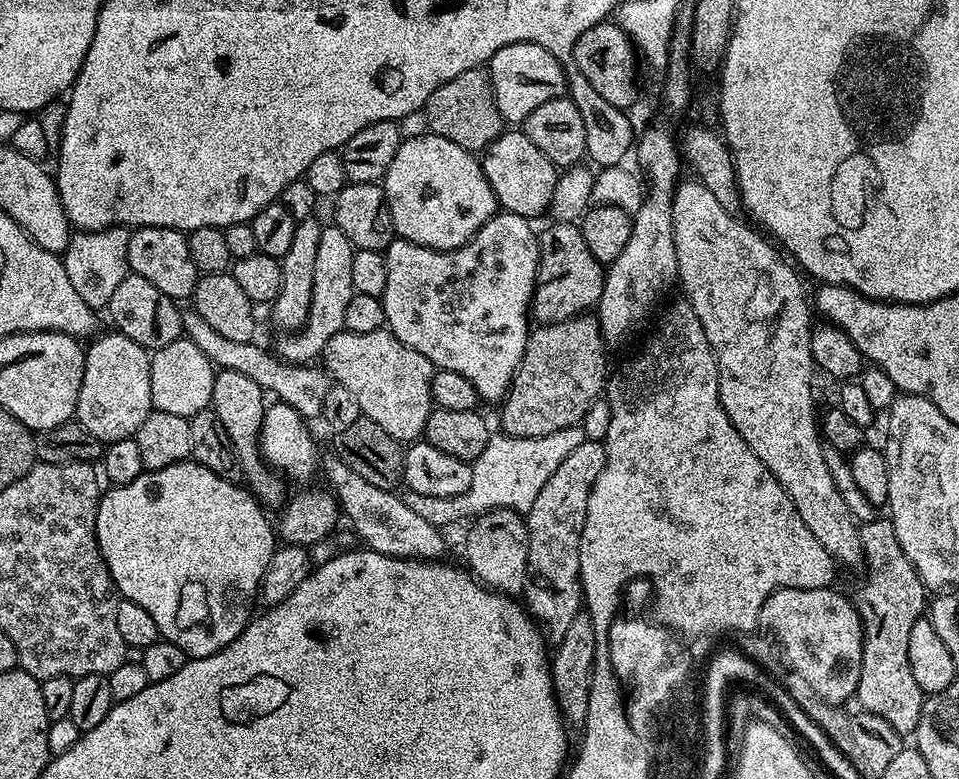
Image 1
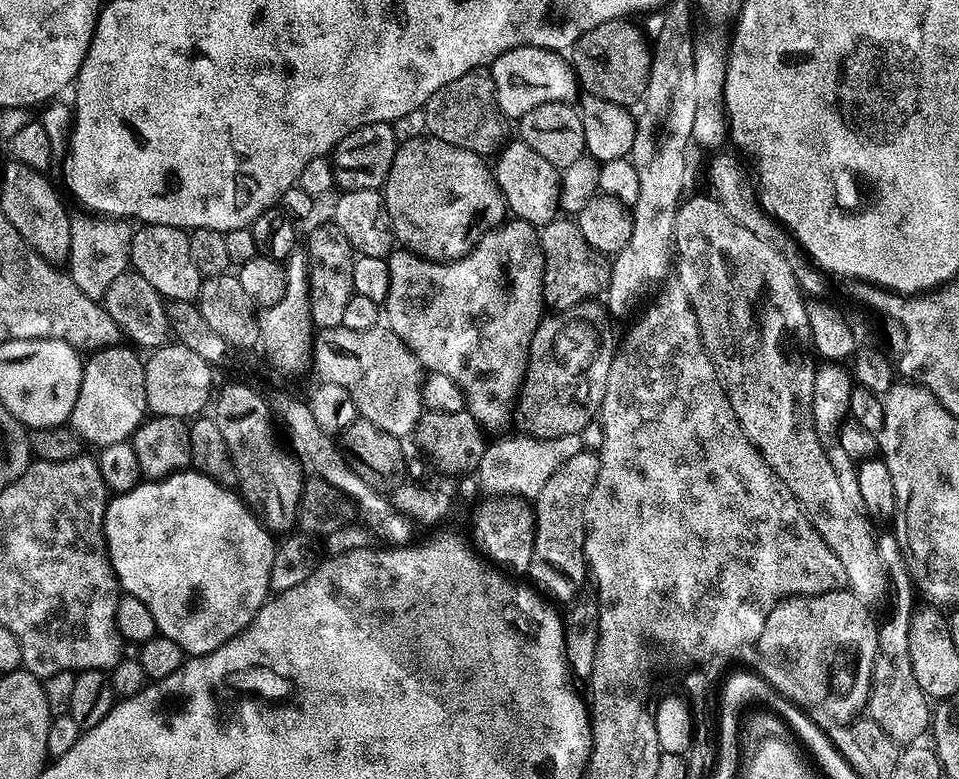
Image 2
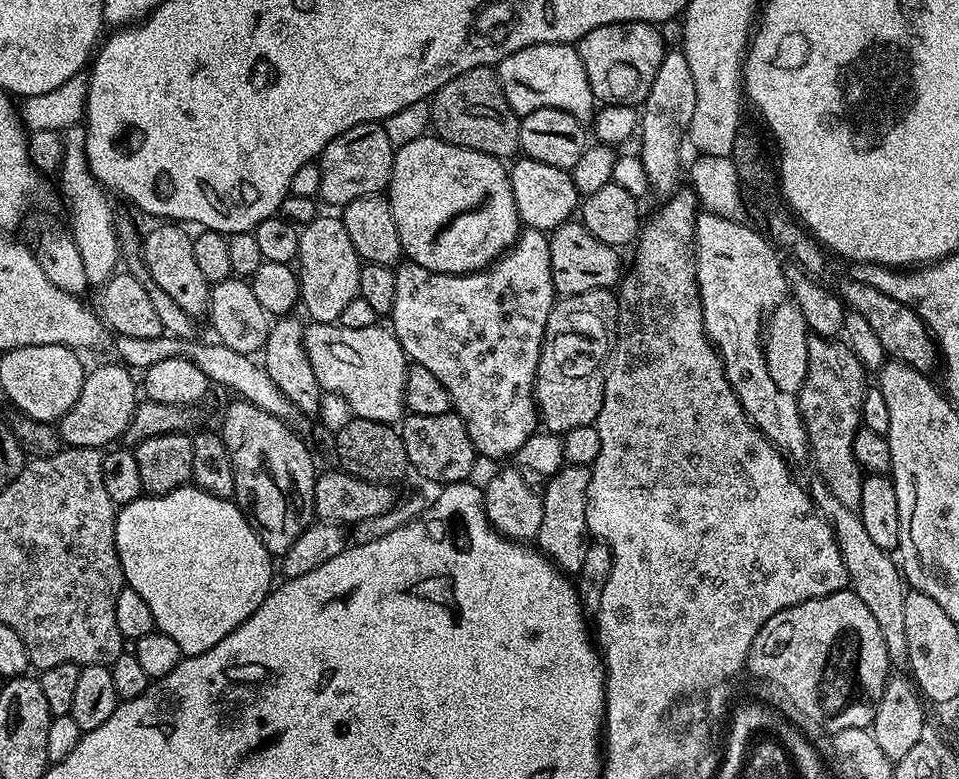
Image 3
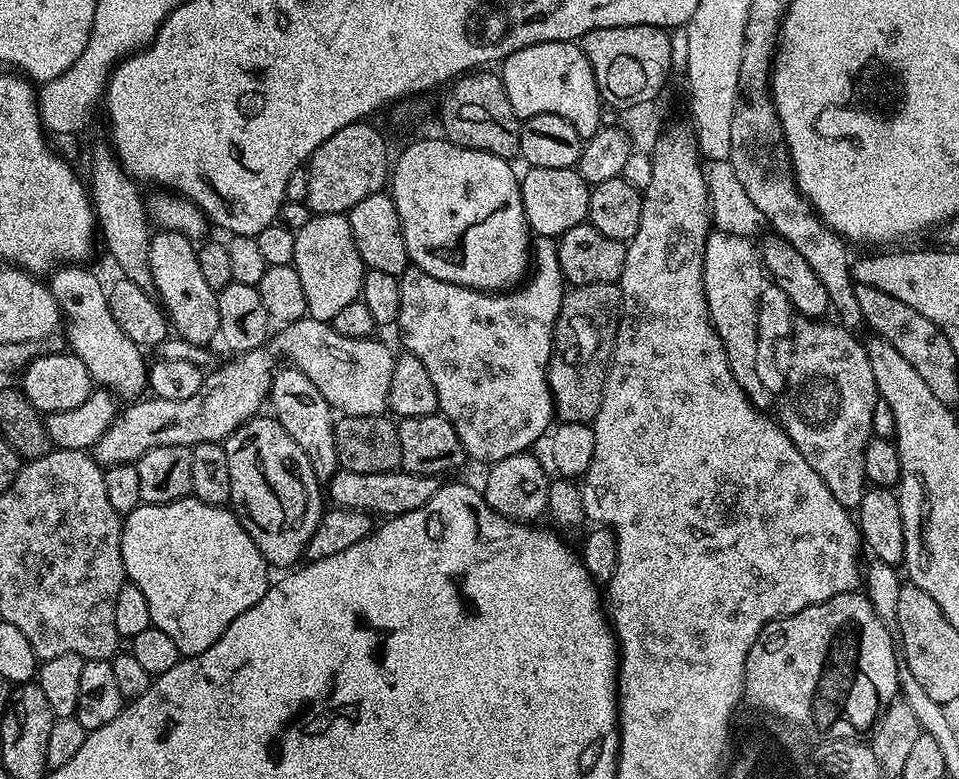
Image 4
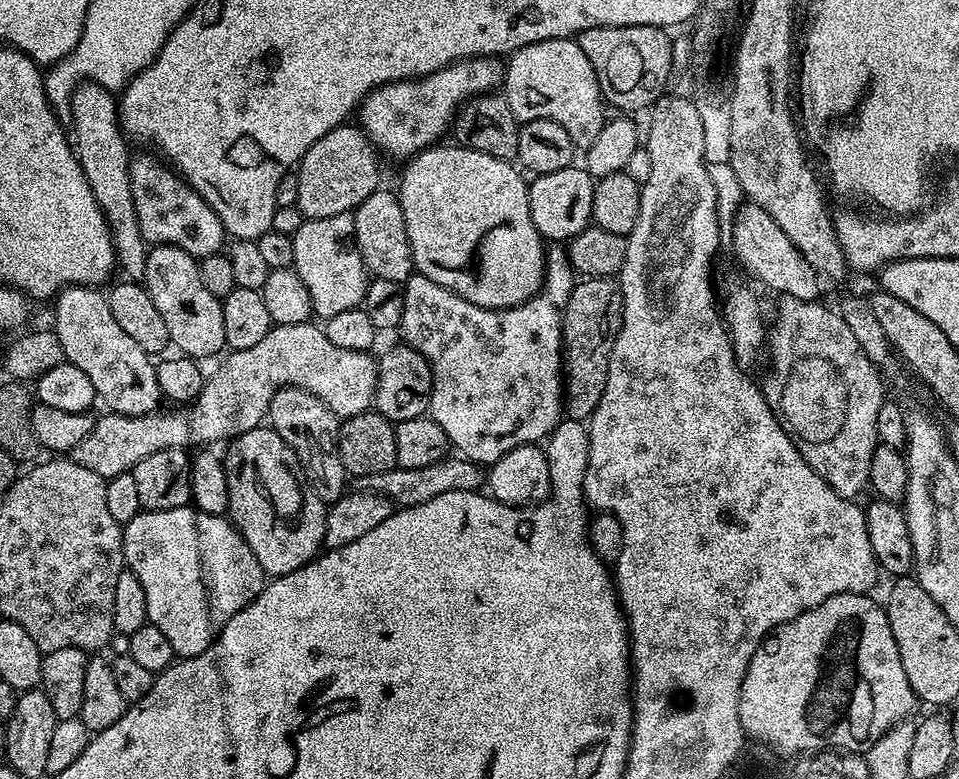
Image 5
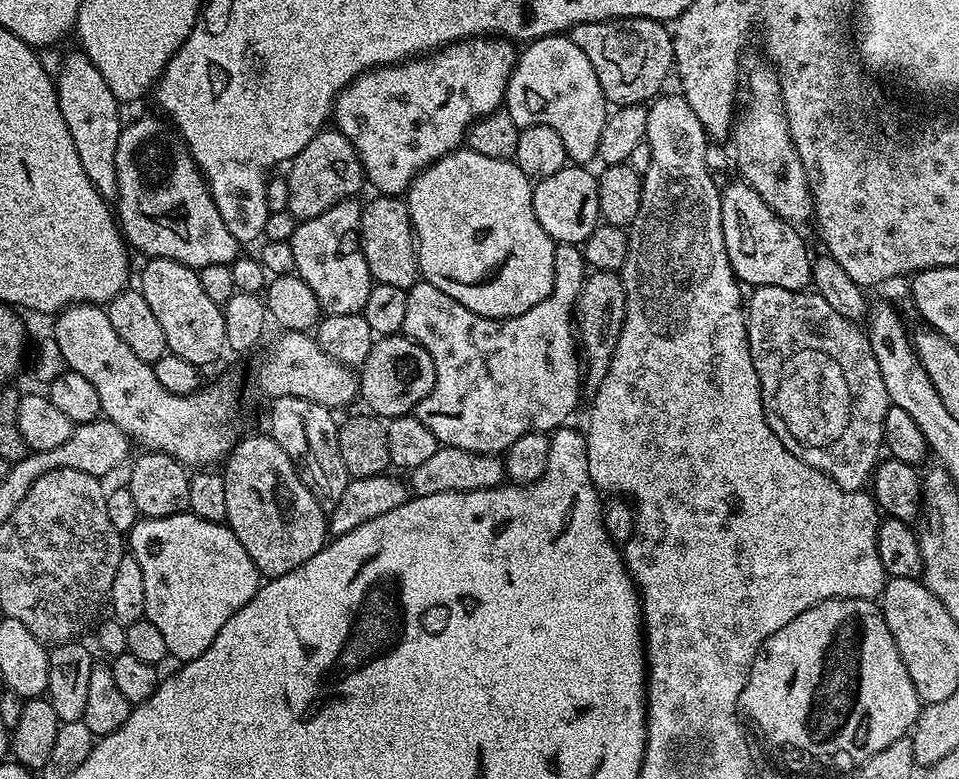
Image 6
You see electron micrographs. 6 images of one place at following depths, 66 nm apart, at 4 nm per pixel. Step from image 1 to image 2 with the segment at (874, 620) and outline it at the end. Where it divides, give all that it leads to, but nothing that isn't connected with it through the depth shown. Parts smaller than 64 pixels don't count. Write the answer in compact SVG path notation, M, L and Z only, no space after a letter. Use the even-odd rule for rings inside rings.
M904 596L892 618L886 624L879 625L880 651L872 667L872 689L866 705L867 719L880 726L900 746L919 741L923 737L920 735L929 731L933 713L928 695L922 686L918 686L918 678L914 678L914 666L910 666L908 622L913 611L914 603L910 597Z

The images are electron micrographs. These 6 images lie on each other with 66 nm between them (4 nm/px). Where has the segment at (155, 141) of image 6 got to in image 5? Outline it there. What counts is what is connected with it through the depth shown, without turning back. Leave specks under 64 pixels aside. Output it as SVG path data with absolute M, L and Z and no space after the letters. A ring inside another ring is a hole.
M148 154L133 155L129 161L128 173L131 192L136 197L136 213L139 230L145 243L177 245L194 257L209 256L223 249L226 233L221 220L206 201L190 187L175 169L159 157Z

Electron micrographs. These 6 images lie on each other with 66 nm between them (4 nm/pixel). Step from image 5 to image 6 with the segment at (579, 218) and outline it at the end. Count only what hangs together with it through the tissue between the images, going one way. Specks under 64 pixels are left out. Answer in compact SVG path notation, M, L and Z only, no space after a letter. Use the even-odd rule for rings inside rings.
M565 166L558 174L550 174L544 180L535 181L532 190L534 214L552 239L561 244L583 245L586 238L601 223L598 210L598 179L584 166Z

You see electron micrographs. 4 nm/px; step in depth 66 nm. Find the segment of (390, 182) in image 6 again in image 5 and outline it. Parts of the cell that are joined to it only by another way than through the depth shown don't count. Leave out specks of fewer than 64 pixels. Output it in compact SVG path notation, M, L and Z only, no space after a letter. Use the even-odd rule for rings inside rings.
M476 56L473 60L448 64L442 70L415 80L377 84L359 106L359 127L385 157L393 156L399 162L407 162L445 139L452 121L456 119L456 112L465 101L499 89L504 69L505 65L497 57Z

